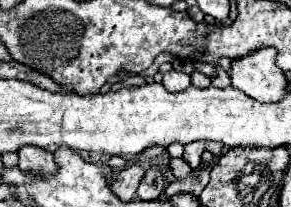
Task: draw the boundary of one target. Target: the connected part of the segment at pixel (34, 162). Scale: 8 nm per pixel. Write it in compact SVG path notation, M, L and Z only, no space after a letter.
M21 148L19 152L19 168L27 172L37 172L37 174L49 174L57 170L57 164L53 162L53 154L43 150L43 148Z

